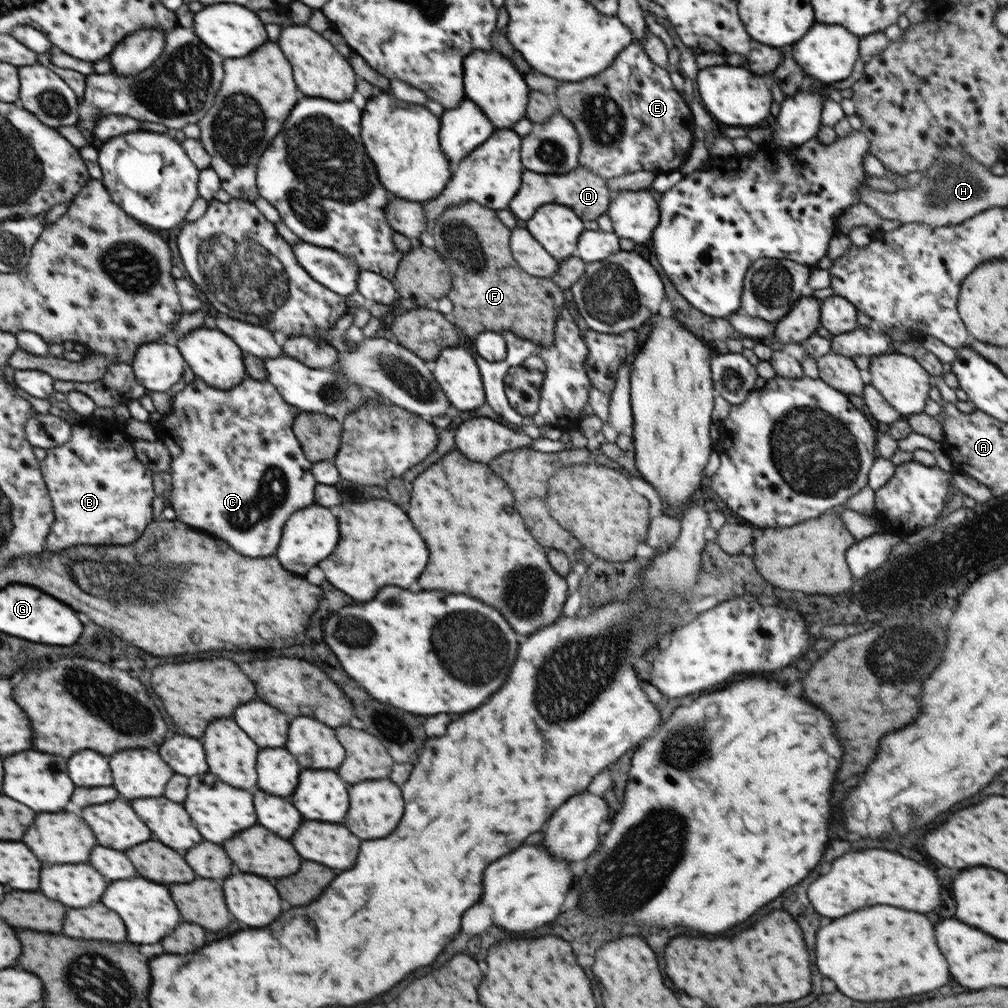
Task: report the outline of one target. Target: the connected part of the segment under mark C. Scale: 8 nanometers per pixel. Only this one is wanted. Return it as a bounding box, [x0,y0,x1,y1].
[157,376,317,556]

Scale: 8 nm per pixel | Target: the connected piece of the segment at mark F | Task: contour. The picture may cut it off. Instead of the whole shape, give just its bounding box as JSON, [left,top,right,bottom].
[431,200,566,345]

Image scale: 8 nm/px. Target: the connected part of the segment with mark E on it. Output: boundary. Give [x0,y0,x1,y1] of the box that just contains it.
[556,42,696,181]

